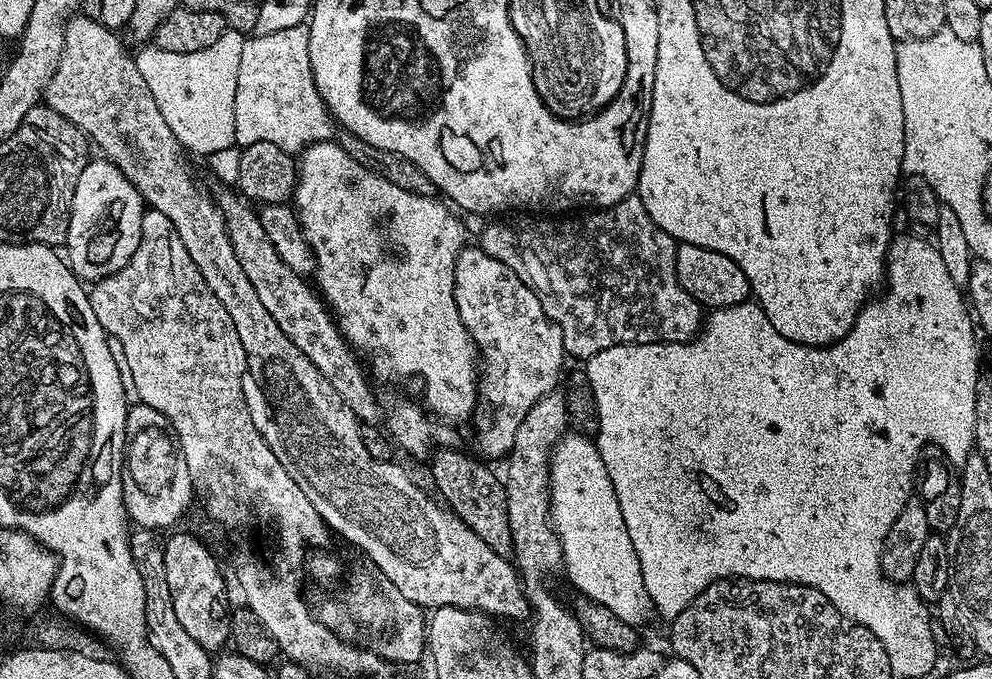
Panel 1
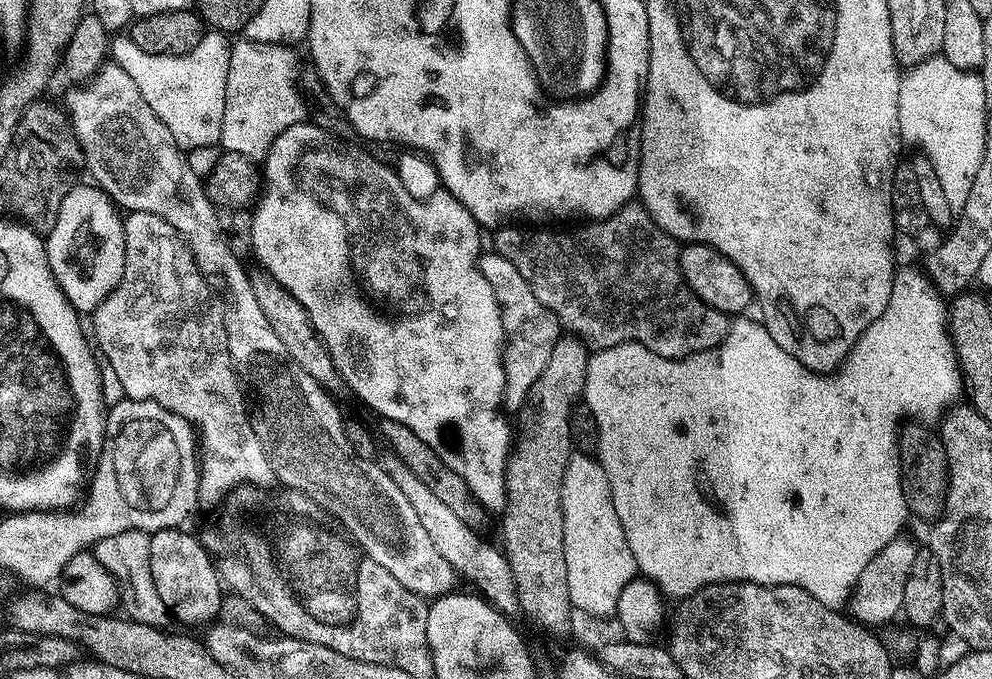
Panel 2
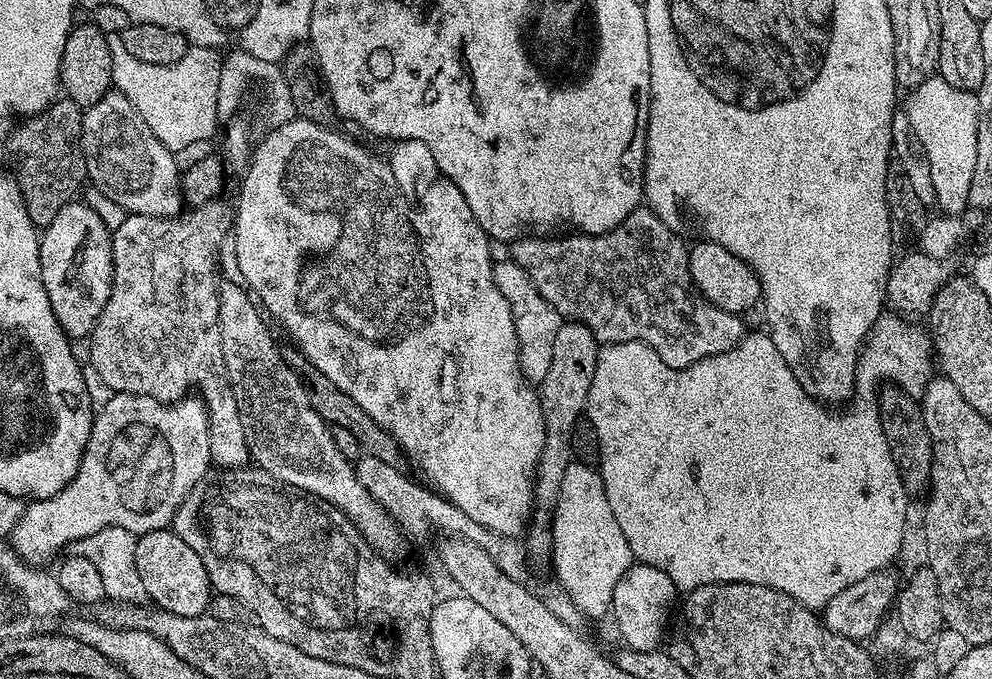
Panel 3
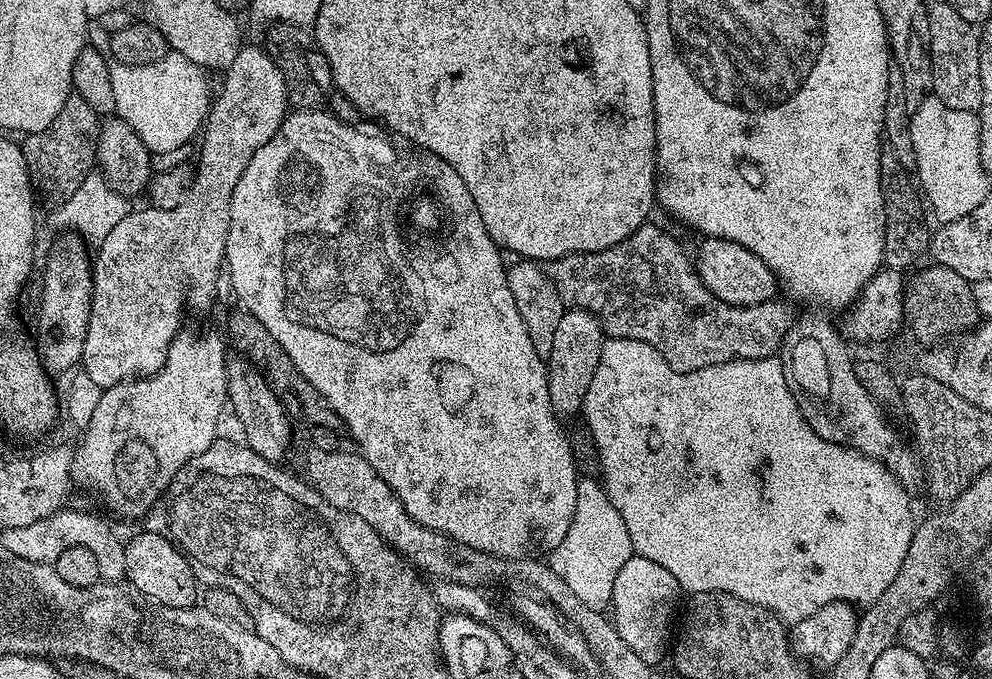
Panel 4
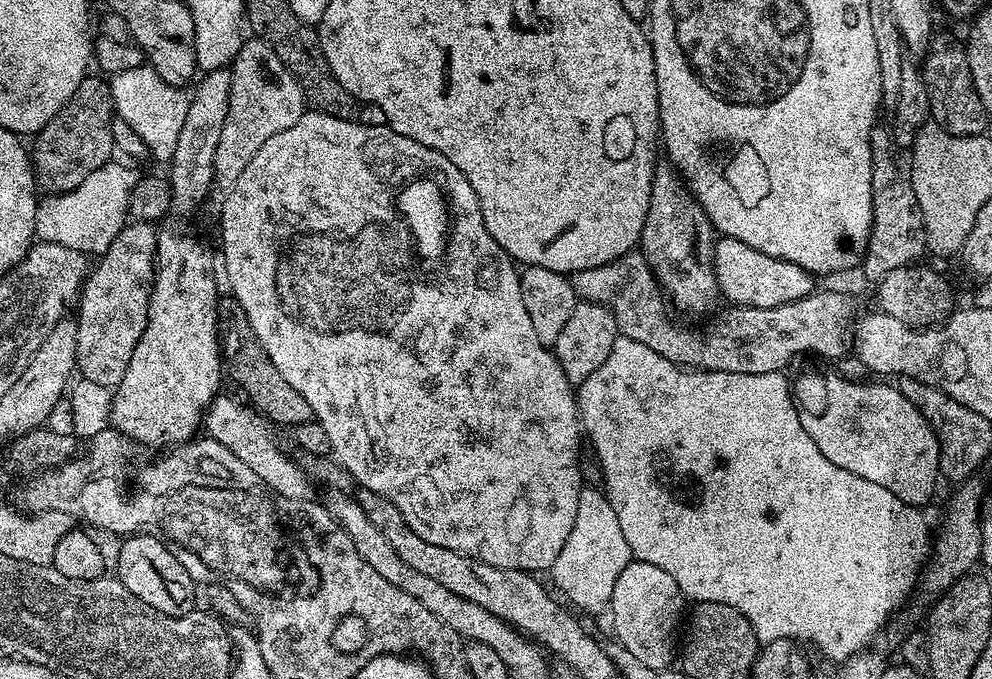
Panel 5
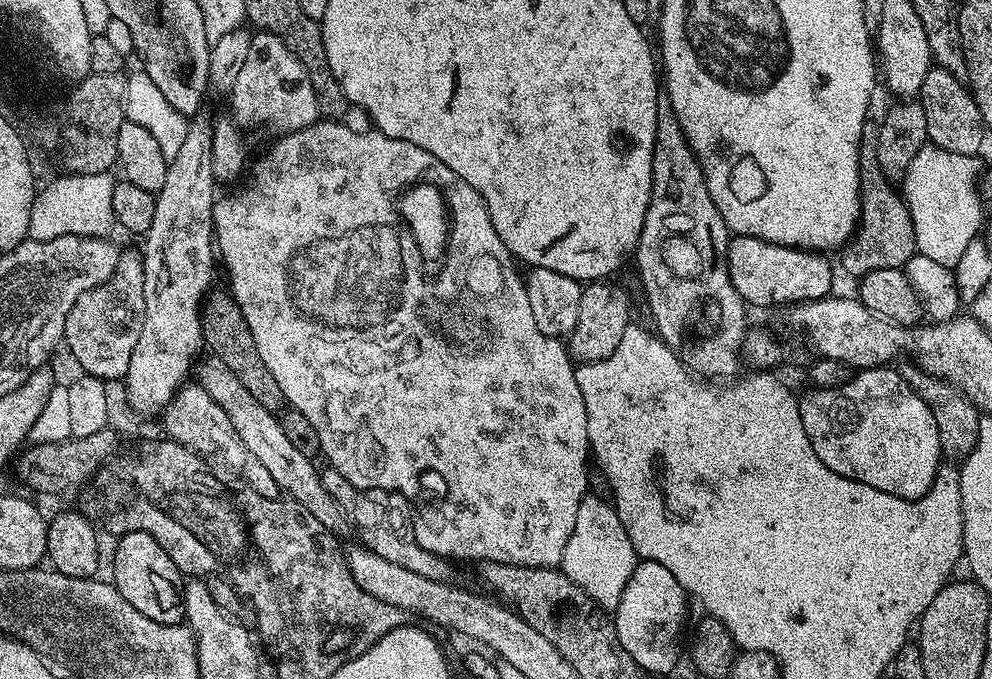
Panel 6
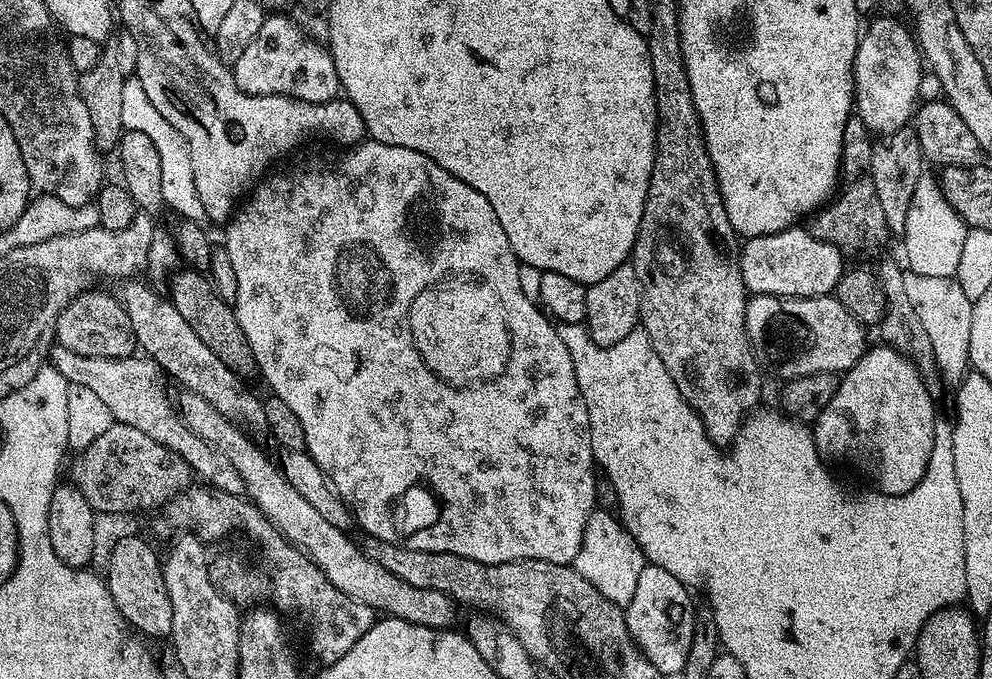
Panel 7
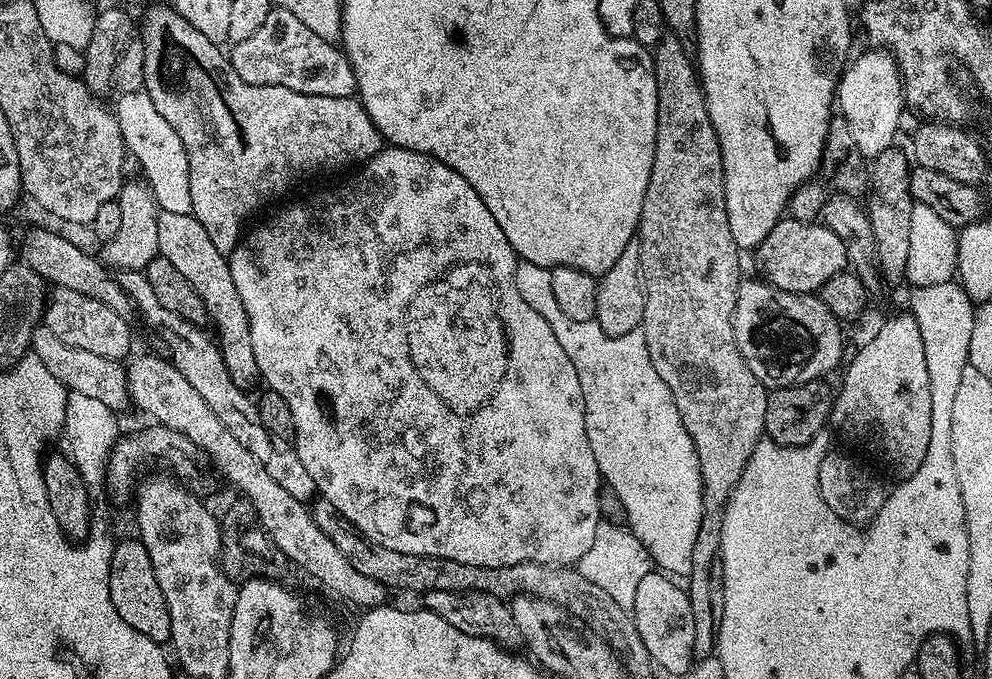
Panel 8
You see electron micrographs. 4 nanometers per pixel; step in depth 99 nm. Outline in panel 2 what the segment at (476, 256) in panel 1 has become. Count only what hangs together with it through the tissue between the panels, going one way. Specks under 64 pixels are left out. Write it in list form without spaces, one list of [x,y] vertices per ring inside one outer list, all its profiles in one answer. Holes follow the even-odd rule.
[[[488,250],[481,255],[478,267],[482,278],[490,282],[490,290],[494,290],[494,298],[500,307],[500,317],[504,327],[505,346],[504,358],[504,403],[503,407],[519,409],[528,398],[530,386],[538,382],[542,370],[546,370],[546,362],[550,362],[550,350],[554,350],[557,340],[562,335],[562,329],[556,316],[546,306],[534,298],[534,290],[514,270],[514,262],[499,256],[494,250]]]

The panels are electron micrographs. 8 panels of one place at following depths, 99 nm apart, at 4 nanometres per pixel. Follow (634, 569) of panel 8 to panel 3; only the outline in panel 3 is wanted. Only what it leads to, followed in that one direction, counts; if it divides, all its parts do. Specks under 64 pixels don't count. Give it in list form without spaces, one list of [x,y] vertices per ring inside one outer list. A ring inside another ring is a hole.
[[[574,462],[566,466],[551,525],[550,565],[560,579],[559,587],[585,618],[607,617],[614,598],[614,586],[618,586],[618,578],[626,574],[634,561],[630,542],[626,542],[626,534],[618,527],[614,510],[610,510],[610,502],[606,502],[606,486],[593,465],[591,468],[588,464]]]

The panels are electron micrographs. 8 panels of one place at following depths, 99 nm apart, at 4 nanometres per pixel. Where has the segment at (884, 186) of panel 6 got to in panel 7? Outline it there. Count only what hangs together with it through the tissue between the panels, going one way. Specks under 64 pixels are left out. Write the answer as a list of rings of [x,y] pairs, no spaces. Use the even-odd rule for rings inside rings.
[[[858,114],[849,116],[844,127],[844,145],[840,155],[842,187],[835,199],[821,207],[806,224],[810,234],[814,234],[819,240],[829,240],[845,254],[872,252],[890,239],[886,214],[882,214],[882,206],[878,202],[878,190],[874,190],[874,182],[868,175],[873,143],[874,136],[868,131],[866,122],[862,122]]]

